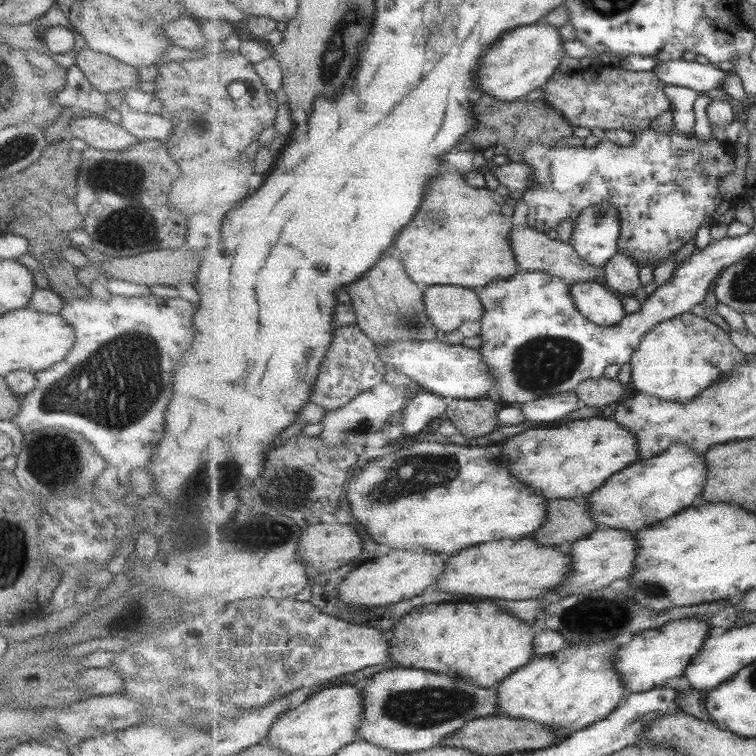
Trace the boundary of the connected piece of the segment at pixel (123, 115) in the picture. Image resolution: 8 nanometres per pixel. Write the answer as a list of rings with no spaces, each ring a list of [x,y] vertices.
[[[124,102],[117,109],[120,118],[117,121],[138,141],[143,139],[157,139],[162,141],[171,132],[171,123],[158,114],[147,114],[129,108]]]

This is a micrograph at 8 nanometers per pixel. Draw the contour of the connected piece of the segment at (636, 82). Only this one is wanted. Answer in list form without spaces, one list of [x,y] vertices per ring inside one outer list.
[[[596,63],[590,69],[563,73],[559,70],[542,86],[544,99],[560,111],[573,126],[603,130],[627,129],[629,132],[645,130],[655,119],[672,109],[666,84],[651,71],[627,71],[621,68],[605,68]]]

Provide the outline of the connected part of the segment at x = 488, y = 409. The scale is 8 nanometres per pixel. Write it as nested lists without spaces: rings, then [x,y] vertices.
[[[492,398],[449,400],[447,416],[461,435],[467,438],[492,434],[498,426],[498,404]]]

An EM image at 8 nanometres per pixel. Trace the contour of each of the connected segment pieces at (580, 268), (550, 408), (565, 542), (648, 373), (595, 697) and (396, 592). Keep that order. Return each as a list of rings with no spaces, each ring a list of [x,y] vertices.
[[[517,226],[510,232],[510,243],[516,261],[521,270],[527,272],[544,272],[561,277],[569,286],[585,281],[593,281],[599,274],[598,266],[589,264],[581,258],[580,253],[569,242],[561,242],[557,238],[551,239],[547,233],[541,232],[531,226]]]
[[[571,391],[557,394],[557,396],[533,400],[521,406],[521,410],[525,413],[525,422],[539,424],[542,422],[561,420],[561,418],[569,416],[569,414],[581,409],[583,406],[576,392]]]
[[[587,498],[556,499],[549,500],[546,519],[529,537],[543,546],[557,546],[567,551],[574,542],[586,539],[598,529],[591,517]]]
[[[683,313],[659,323],[641,341],[629,363],[631,382],[640,393],[675,403],[689,403],[713,387],[725,373],[744,364],[746,358],[733,344],[727,329],[709,318]]]
[[[601,640],[601,642],[589,642],[589,644],[568,645],[566,650],[533,657],[524,667],[518,668],[509,675],[498,689],[498,712],[513,718],[523,718],[544,724],[559,738],[567,738],[580,729],[587,728],[600,720],[607,718],[615,711],[619,704],[619,698],[625,694],[626,686],[616,671],[614,657],[619,652],[621,645],[614,644],[612,640]]]
[[[421,547],[392,549],[387,555],[374,557],[357,565],[339,585],[340,599],[351,606],[387,606],[423,594],[440,579],[446,558]]]

